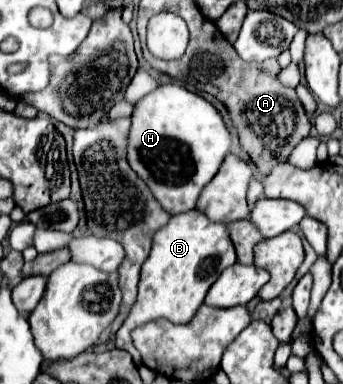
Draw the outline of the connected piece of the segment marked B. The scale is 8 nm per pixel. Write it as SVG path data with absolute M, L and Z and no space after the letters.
M192 209L192 211L186 211L186 213L178 213L178 215L172 215L170 223L164 225L156 235L154 235L154 241L152 241L152 251L148 255L148 259L144 261L142 265L142 275L140 275L140 283L138 283L138 299L128 315L128 319L124 321L124 325L118 329L116 333L116 341L114 345L118 349L124 349L124 351L132 351L132 357L136 355L134 347L130 347L130 331L138 325L144 325L148 321L154 321L154 319L168 319L172 323L188 323L194 313L198 311L198 307L202 305L208 289L212 287L212 283L220 277L220 273L234 265L236 263L236 251L234 251L234 245L230 241L230 235L228 235L228 227L226 223L214 223L210 221L202 211L198 209Z

